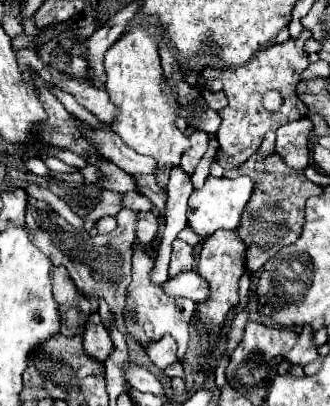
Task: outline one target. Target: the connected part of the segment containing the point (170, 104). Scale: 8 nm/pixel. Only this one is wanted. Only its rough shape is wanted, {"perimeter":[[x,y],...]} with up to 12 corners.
{"perimeter":[[148,30],[106,52],[110,130],[156,160],[166,188],[188,138],[174,126]]}

